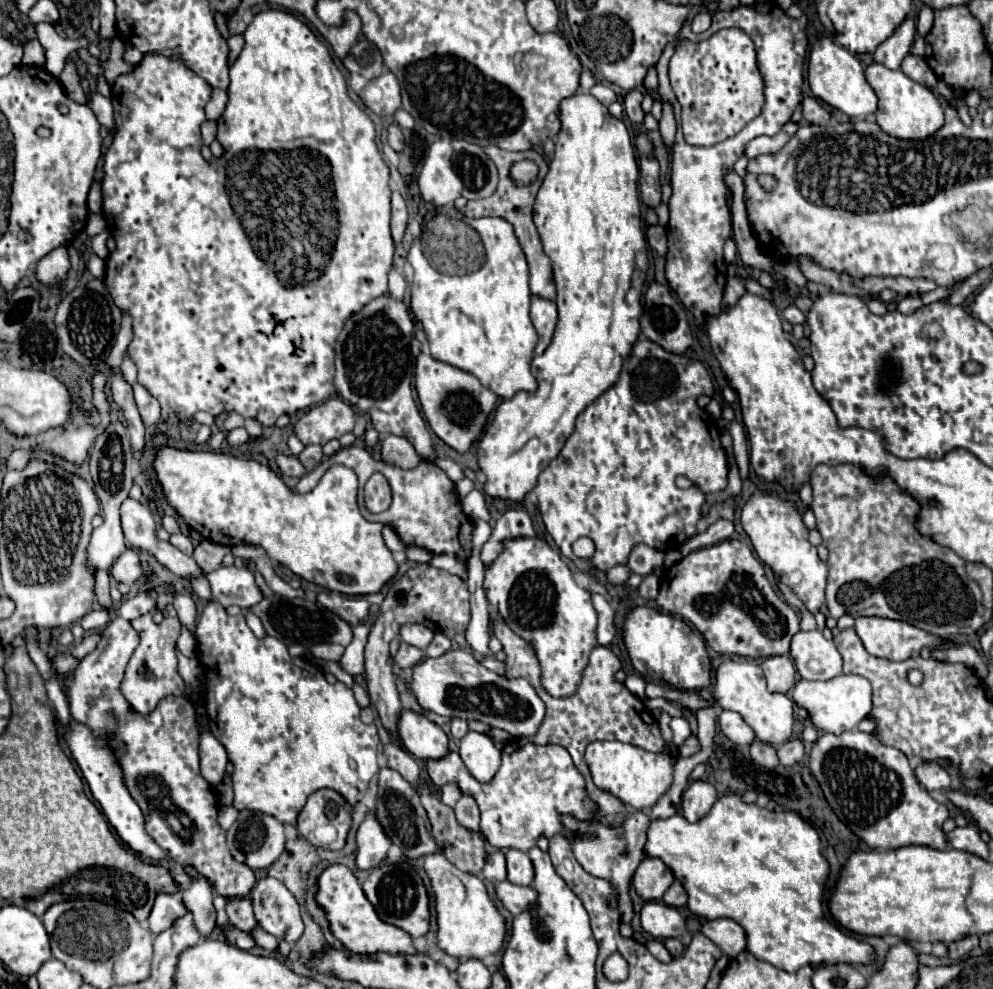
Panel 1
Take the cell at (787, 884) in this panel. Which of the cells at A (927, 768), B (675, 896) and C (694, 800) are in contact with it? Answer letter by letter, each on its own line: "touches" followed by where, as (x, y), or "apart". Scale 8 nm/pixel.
A: apart
B: touches (686, 890)
C: touches (699, 819)

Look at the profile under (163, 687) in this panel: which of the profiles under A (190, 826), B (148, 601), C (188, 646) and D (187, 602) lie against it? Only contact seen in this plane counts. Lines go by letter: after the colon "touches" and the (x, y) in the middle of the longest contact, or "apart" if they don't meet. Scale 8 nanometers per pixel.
A: touches (124, 676)
B: touches (141, 615)
C: touches (178, 636)
D: touches (178, 618)

